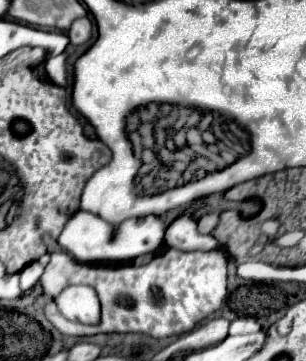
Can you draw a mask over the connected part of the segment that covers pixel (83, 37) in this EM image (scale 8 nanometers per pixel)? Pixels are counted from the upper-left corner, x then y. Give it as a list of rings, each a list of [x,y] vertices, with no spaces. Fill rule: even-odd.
[[[78,18],[68,30],[68,38],[74,46],[80,46],[92,38],[92,22],[88,18]]]

